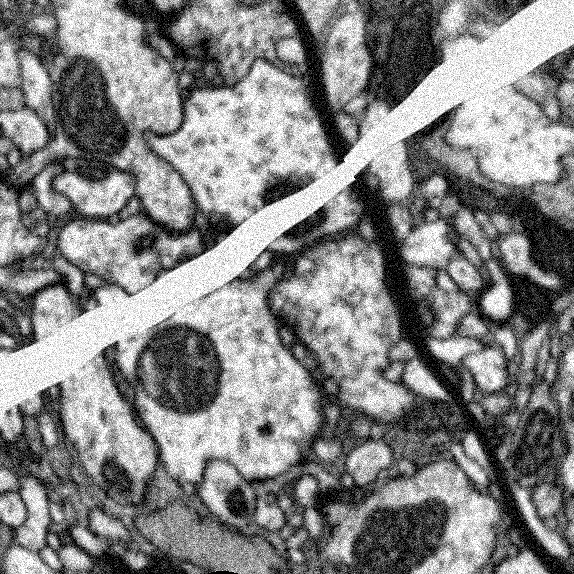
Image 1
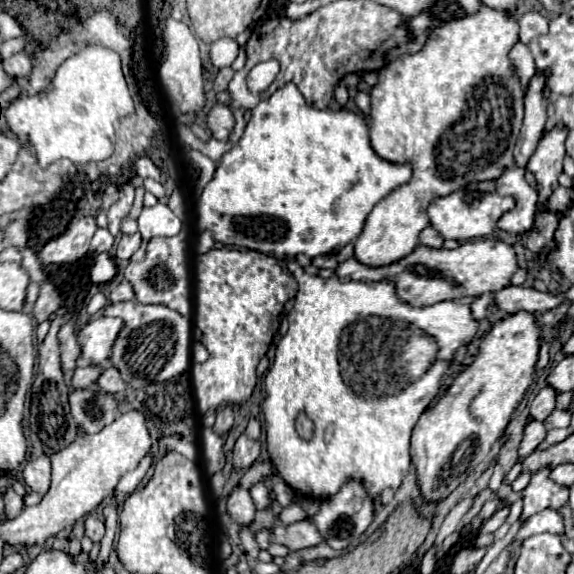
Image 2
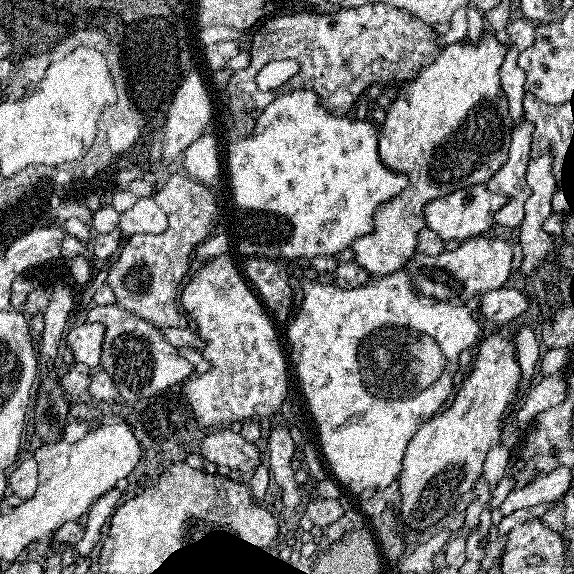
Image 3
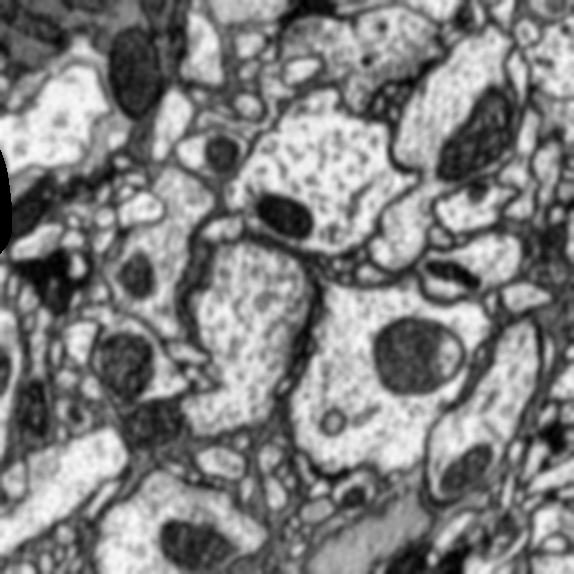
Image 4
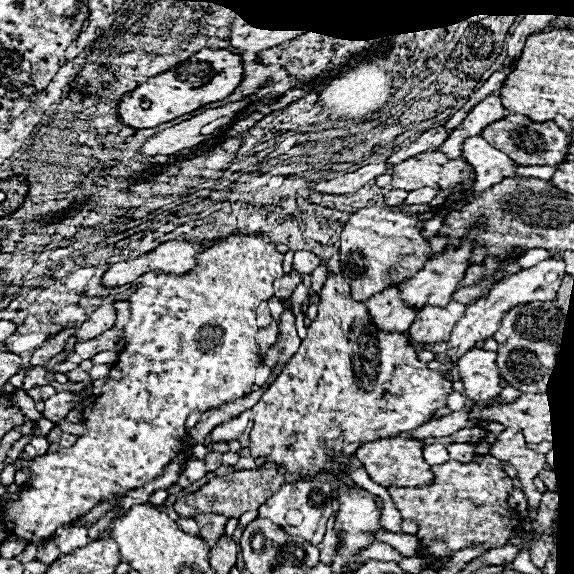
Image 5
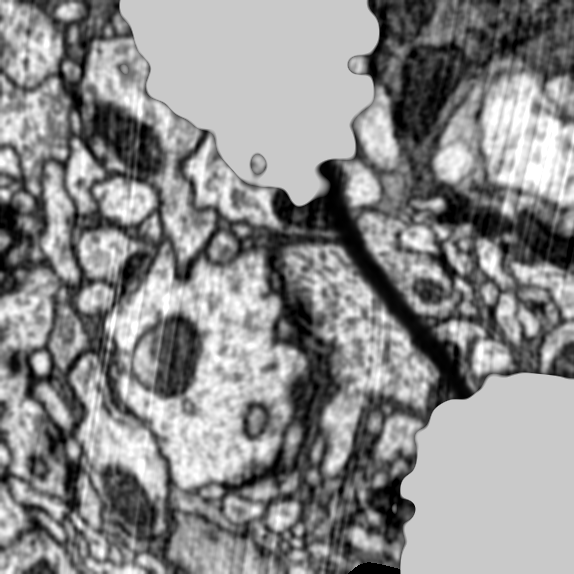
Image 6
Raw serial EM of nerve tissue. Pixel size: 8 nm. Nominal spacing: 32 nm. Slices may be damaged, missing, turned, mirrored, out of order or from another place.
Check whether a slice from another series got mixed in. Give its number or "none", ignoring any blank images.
5

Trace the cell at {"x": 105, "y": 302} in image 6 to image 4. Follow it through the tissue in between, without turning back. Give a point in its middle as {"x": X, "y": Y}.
{"x": 518, "y": 297}

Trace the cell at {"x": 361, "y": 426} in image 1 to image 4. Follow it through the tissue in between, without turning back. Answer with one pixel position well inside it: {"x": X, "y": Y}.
{"x": 239, "y": 444}

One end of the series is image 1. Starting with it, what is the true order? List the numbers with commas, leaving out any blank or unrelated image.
1, 2, 4, 3, 6

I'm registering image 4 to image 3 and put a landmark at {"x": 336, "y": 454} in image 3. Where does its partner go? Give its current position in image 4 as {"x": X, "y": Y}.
{"x": 359, "y": 443}

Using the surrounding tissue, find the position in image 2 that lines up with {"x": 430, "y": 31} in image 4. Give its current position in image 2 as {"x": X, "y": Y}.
{"x": 402, "y": 20}

